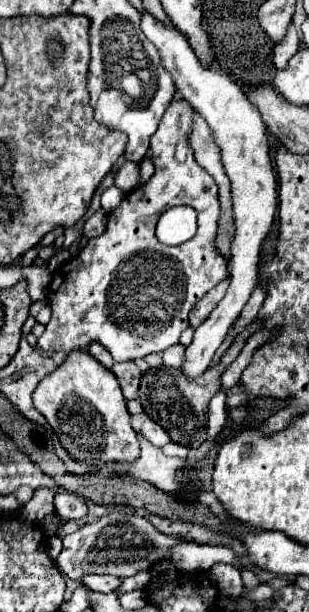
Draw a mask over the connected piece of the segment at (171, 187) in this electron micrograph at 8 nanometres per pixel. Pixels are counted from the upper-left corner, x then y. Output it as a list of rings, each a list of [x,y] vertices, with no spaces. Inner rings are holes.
[[[176,95],[176,99],[166,109],[158,131],[152,135],[150,151],[154,161],[154,175],[142,187],[130,191],[122,203],[110,211],[106,231],[100,237],[88,241],[82,253],[62,265],[48,287],[48,301],[52,309],[52,317],[46,325],[42,337],[38,337],[38,347],[42,351],[76,351],[88,349],[90,343],[102,343],[116,361],[134,361],[146,357],[150,353],[158,353],[178,343],[180,333],[188,327],[188,313],[192,305],[206,295],[208,289],[228,279],[228,261],[220,257],[216,251],[216,225],[220,217],[218,205],[218,189],[212,175],[204,173],[204,169],[194,159],[194,149],[190,147],[192,133],[192,117],[194,107]],[[176,205],[188,205],[196,209],[198,215],[198,231],[192,239],[182,245],[168,247],[162,245],[154,237],[154,227],[158,217]]]

